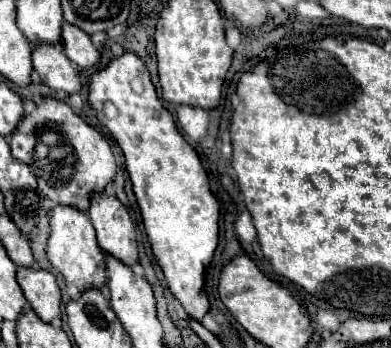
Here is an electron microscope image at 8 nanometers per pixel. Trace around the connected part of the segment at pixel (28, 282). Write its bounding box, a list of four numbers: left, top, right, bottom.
[17,267,61,323]

